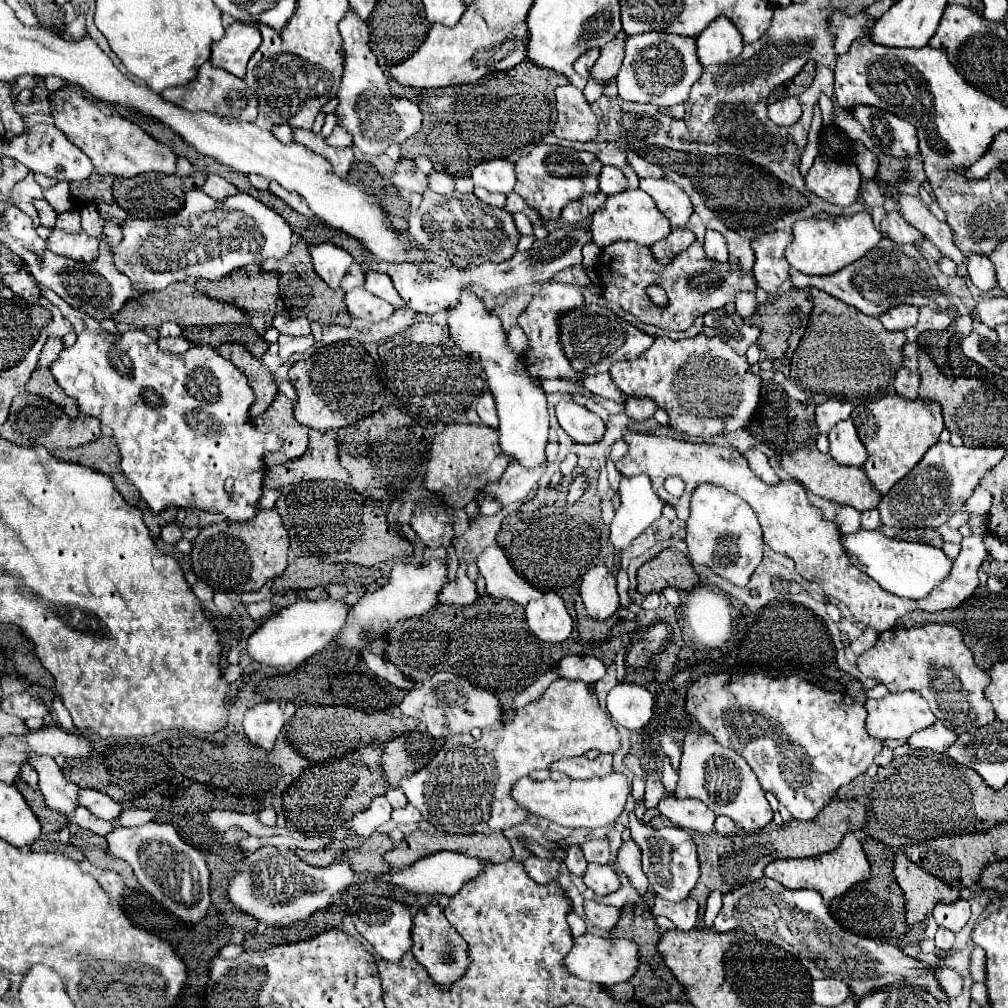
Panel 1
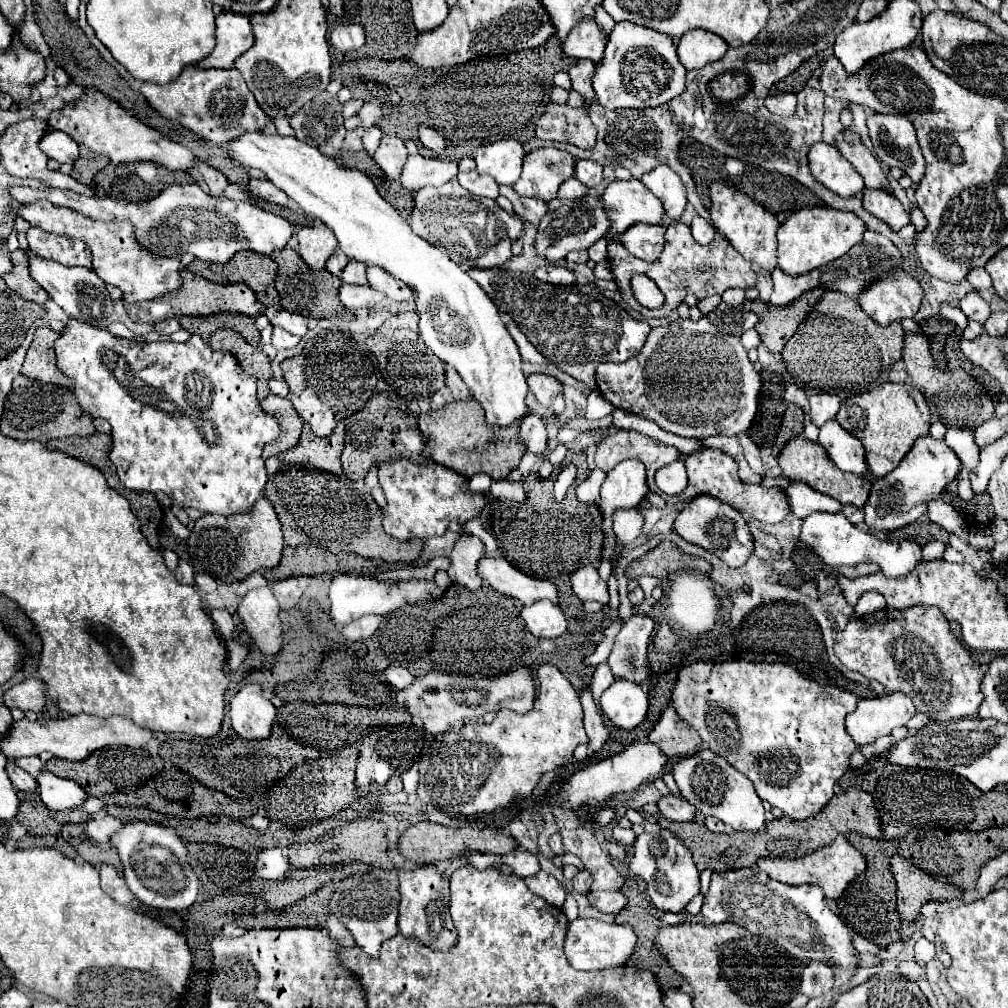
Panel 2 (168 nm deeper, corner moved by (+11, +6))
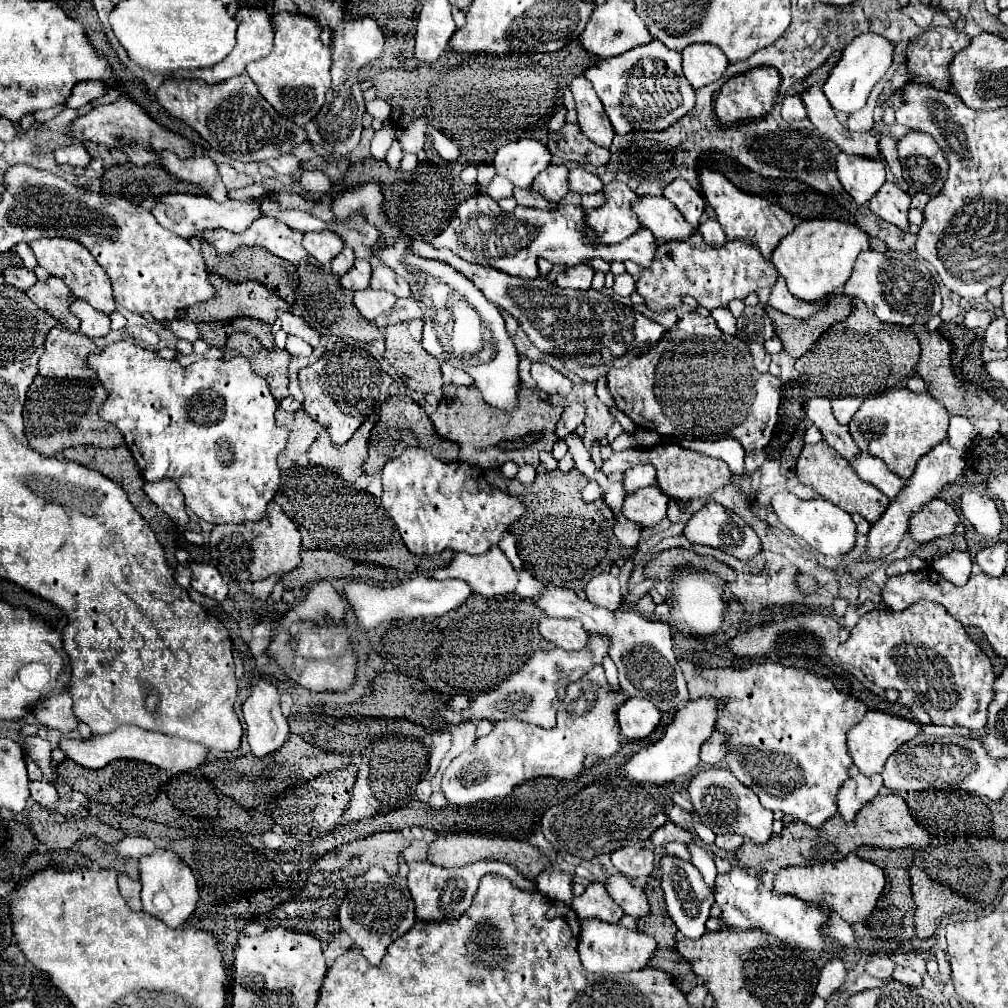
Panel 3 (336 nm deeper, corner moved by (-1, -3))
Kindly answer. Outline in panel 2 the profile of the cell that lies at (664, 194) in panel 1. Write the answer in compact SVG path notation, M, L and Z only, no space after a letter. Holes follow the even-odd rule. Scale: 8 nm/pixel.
M658 165L650 173L642 175L640 181L662 201L664 211L670 219L678 219L686 207L686 189L680 177L666 165Z

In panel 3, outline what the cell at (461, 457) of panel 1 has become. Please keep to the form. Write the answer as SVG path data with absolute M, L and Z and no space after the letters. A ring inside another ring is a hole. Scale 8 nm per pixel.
M472 384L468 388L464 386L452 386L450 388L446 386L446 390L450 390L450 400L456 400L460 404L476 404L476 406L448 406L448 414L452 412L452 420L448 422L434 422L434 428L436 432L446 438L446 440L452 440L460 446L460 456L458 460L460 462L470 462L470 464L478 464L480 468L484 470L490 470L490 468L500 468L504 462L512 460L516 464L534 464L536 468L540 466L540 460L538 460L538 454L540 452L550 452L552 450L552 444L558 440L554 428L562 416L562 404L558 406L552 406L552 402L548 400L542 400L538 394L534 394L532 390L524 390L522 384L518 388L518 402L516 402L516 408L512 412L504 412L500 408L494 408L490 406L488 402L482 400L480 396L480 390ZM452 390L456 390L460 396L452 396ZM458 416L458 418L456 418Z

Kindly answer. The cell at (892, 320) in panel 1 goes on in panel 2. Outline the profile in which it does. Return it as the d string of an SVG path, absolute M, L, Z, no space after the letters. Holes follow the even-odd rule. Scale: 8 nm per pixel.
M904 269L892 277L884 277L864 295L858 295L862 309L880 325L890 325L892 321L902 321L914 317L922 299L922 287L918 279L910 277Z

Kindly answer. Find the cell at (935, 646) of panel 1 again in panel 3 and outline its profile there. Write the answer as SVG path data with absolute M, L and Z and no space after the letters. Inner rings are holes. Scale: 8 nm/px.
M918 602L902 612L888 608L866 612L860 622L850 630L850 638L838 646L838 658L846 664L860 668L870 682L882 688L896 688L900 692L900 704L920 704L932 724L938 726L966 726L972 730L984 728L988 718L988 704L992 700L992 684L996 672L988 656L970 640L960 622L956 622L944 606L936 602Z

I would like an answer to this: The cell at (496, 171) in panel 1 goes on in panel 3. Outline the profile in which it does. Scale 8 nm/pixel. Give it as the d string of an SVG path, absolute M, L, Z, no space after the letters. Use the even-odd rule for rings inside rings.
M522 138L498 148L492 166L518 188L530 188L534 178L552 162L550 150L532 138Z

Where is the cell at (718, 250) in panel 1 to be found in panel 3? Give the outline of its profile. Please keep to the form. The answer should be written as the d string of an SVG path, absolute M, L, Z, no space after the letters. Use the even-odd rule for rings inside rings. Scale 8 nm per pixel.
M706 220L698 226L698 232L702 234L702 238L712 244L712 246L722 246L726 242L726 234L722 230L722 226L716 220Z

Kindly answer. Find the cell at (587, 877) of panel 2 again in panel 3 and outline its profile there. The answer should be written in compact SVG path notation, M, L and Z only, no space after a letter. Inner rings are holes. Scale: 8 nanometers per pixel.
M600 882L590 884L582 896L574 898L572 910L578 914L578 918L600 918L608 922L620 922L624 916L624 910L614 904Z

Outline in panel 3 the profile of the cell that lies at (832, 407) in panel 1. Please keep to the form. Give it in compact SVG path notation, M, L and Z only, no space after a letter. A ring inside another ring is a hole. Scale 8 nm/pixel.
M842 396L842 398L832 398L832 410L836 420L840 420L840 424L848 424L852 420L852 416L856 414L856 410L860 408L862 400L852 398L852 396Z

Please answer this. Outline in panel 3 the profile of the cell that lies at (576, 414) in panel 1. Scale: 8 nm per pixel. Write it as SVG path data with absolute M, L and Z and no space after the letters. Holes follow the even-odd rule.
M532 362L530 376L546 394L568 394L572 390L572 382L546 362Z

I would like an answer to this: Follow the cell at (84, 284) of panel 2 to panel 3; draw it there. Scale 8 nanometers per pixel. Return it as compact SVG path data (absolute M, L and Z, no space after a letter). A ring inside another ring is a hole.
M80 298L72 302L72 312L82 320L80 332L88 338L102 338L110 332L110 316L104 316L102 312L96 312L90 304L84 304Z

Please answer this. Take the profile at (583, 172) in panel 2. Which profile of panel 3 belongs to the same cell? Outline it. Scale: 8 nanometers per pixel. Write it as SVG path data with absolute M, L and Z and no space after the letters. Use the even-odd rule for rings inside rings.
M572 168L568 176L568 184L570 184L570 190L578 194L594 194L602 190L600 178L592 176L592 172L586 172L584 168Z

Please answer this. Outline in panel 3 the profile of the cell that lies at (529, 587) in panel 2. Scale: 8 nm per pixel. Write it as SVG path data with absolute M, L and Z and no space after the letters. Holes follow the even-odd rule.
M550 588L544 596L534 598L534 602L546 612L546 616L578 618L584 622L588 634L608 636L610 640L608 654L618 668L620 688L632 698L646 698L662 712L680 710L690 700L686 680L680 672L678 660L672 650L672 634L668 624L646 620L642 614L634 610L612 612L606 608L592 606L588 600L580 600L568 588Z

